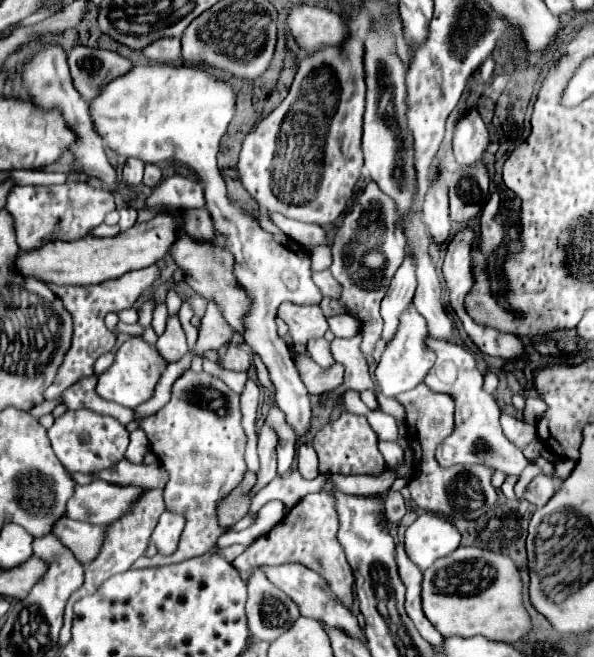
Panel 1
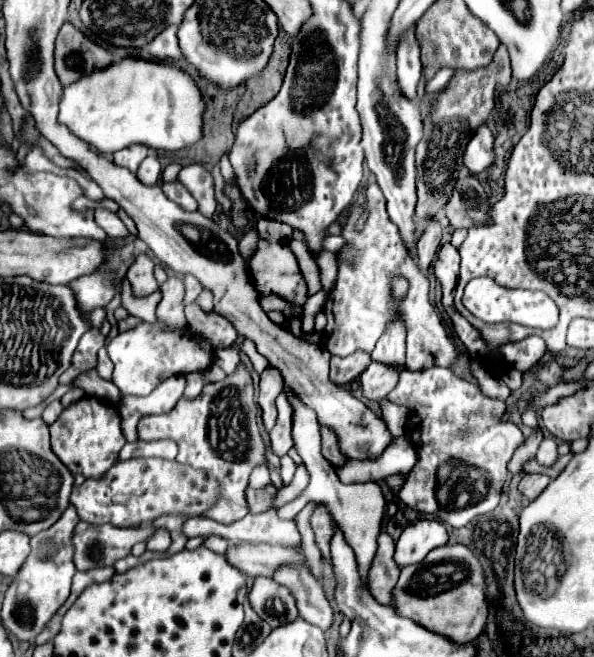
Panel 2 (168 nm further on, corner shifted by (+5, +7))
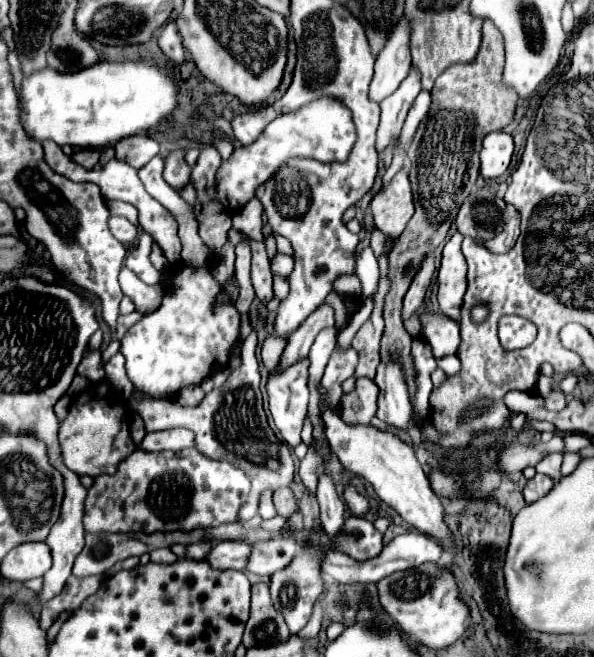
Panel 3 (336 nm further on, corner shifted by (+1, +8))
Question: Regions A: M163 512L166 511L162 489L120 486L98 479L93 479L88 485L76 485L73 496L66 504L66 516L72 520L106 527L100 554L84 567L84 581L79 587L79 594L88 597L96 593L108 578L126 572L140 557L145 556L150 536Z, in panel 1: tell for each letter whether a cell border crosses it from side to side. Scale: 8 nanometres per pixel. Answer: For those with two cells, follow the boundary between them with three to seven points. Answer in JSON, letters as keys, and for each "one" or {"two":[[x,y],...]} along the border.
{"A":{"two":[[148,489],[128,512],[106,527]]}}

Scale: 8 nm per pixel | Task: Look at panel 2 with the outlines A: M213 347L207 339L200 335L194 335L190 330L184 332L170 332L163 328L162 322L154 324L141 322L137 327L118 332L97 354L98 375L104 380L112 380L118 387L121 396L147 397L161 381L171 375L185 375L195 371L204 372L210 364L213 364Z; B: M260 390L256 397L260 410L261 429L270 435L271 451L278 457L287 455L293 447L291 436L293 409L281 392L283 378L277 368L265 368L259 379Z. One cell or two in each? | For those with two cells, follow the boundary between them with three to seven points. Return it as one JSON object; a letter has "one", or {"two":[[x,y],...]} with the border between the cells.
{"A":{"two":[[105,347],[112,364],[111,379]]},"B":{"two":[[280,391],[274,400],[276,419],[270,433]]}}

